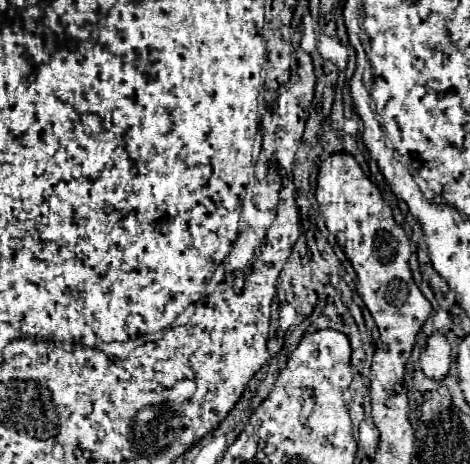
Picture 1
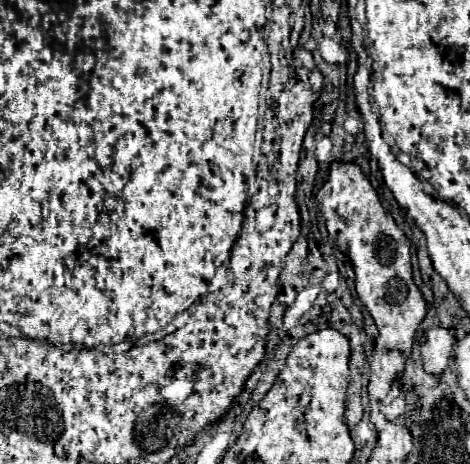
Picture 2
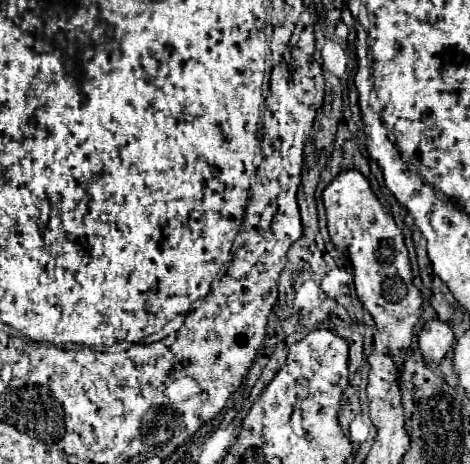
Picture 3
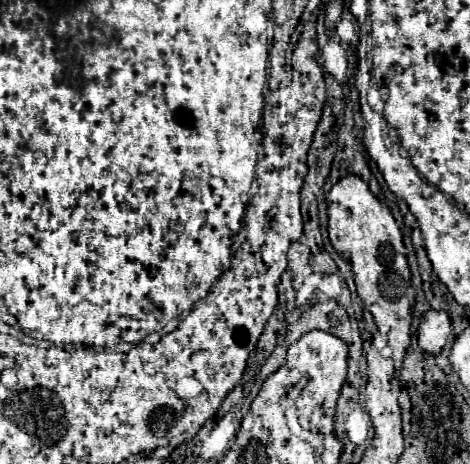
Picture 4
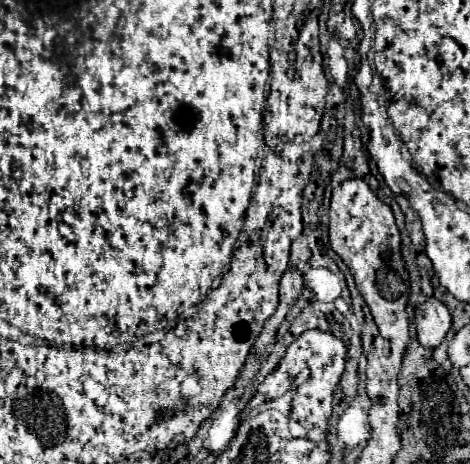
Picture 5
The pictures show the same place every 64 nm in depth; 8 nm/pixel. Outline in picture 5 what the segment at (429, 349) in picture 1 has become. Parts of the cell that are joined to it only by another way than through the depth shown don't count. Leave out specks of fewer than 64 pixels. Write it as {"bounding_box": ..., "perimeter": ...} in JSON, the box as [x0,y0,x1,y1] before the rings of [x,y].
{"bounding_box":[414,296,452,348],"perimeter":[[[426,296],[422,306],[416,306],[414,324],[420,344],[424,348],[434,348],[446,338],[448,330],[452,328],[452,316],[436,296]]]}

